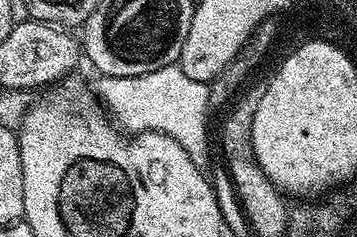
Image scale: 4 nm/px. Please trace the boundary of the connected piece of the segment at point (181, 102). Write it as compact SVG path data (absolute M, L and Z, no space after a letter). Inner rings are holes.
M174 64L149 74L137 74L133 78L99 76L94 95L105 109L108 117L124 133L164 132L188 152L196 162L207 156L207 114L209 88L204 81L189 78Z

